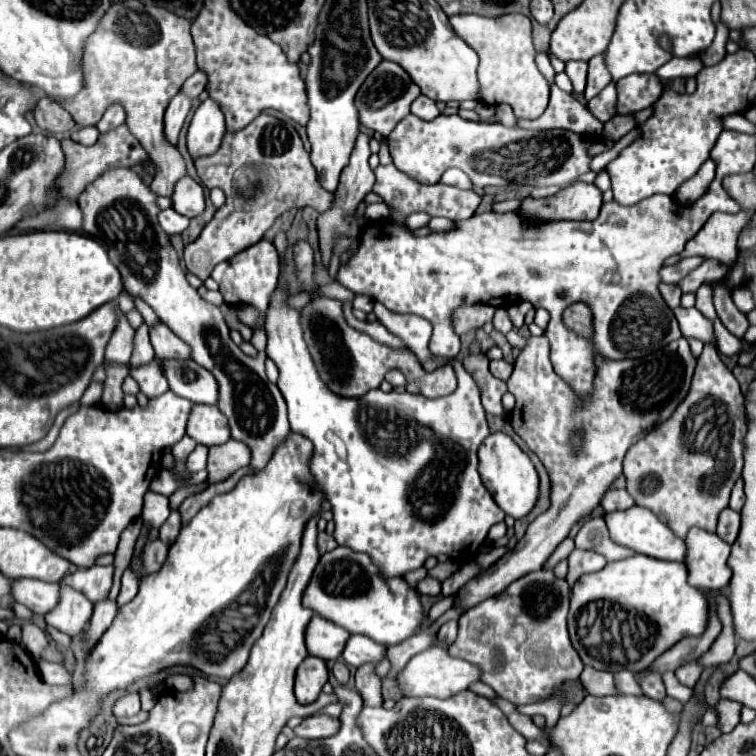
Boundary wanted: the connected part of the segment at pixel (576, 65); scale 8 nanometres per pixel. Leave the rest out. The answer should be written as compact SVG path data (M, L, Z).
M571 60L565 64L565 74L571 78L573 90L583 94L585 90L585 78L587 78L587 62L581 60Z

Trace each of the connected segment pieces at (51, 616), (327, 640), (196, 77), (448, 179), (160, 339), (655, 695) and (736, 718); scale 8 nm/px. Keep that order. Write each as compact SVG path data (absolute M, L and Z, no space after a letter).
M63 584L61 600L49 614L45 614L45 620L49 626L57 630L69 636L77 636L87 628L91 614L93 614L93 602L89 602L81 592Z
M315 614L307 628L305 644L311 656L323 658L323 660L339 660L349 636L351 634L345 628Z
M199 70L199 72L195 72L191 78L187 78L187 82L183 84L183 90L185 90L189 96L197 98L197 96L205 90L205 86L207 86L207 74L205 74L203 70Z
M457 168L447 170L447 172L441 176L439 182L441 182L441 184L451 184L451 186L457 186L457 188L471 188L471 180L469 180L461 170L457 170Z
M165 324L151 330L151 344L155 348L155 356L161 360L191 360L191 348Z
M651 672L647 676L641 678L641 690L645 696L653 698L653 700L663 700L665 698L665 686L663 686L663 680L659 674Z
M721 700L719 708L719 728L721 732L731 732L741 722L741 704L733 700Z

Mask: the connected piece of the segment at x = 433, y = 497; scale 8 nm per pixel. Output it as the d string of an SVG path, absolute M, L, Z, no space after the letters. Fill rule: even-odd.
M277 286L273 298L271 298L271 306L269 306L269 314L267 314L267 324L265 324L265 330L267 330L267 356L277 364L279 368L279 390L287 402L287 408L289 408L289 424L291 424L291 430L293 432L299 432L303 434L305 438L309 438L313 442L313 456L309 460L309 468L311 468L311 474L315 476L317 484L321 486L325 498L329 500L331 504L331 512L333 512L333 520L335 520L335 540L339 546L347 546L347 548L353 548L355 552L365 552L371 556L371 560L375 560L375 564L379 564L383 576L403 576L405 572L409 570L415 570L419 566L423 566L425 558L427 556L437 556L437 554L447 554L449 558L457 560L457 562L473 562L475 556L479 554L479 548L481 544L487 539L489 528L497 522L501 522L505 518L503 510L495 504L493 496L489 494L489 490L483 486L481 478L479 478L479 472L477 472L477 450L479 446L483 444L483 440L491 434L489 432L489 426L487 426L487 418L485 418L485 410L481 406L481 392L479 392L479 386L475 384L475 380L471 378L471 374L467 374L467 370L459 361L453 361L452 366L457 377L457 390L445 398L425 398L425 396L419 396L419 394L409 394L409 392L403 392L403 394L397 394L397 392L389 392L385 394L383 390L371 390L371 394L363 396L363 398L341 398L337 394L333 394L323 382L321 378L317 376L317 370L315 370L315 364L309 356L309 350L307 350L307 344L303 340L303 330L301 330L301 324L299 324L299 312L297 310L291 310L287 304L285 304L285 294L281 292L281 286Z

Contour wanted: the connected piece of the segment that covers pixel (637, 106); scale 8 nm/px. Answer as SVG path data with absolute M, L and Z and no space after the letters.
M631 74L619 80L617 114L639 112L653 106L663 92L663 84L655 74Z

